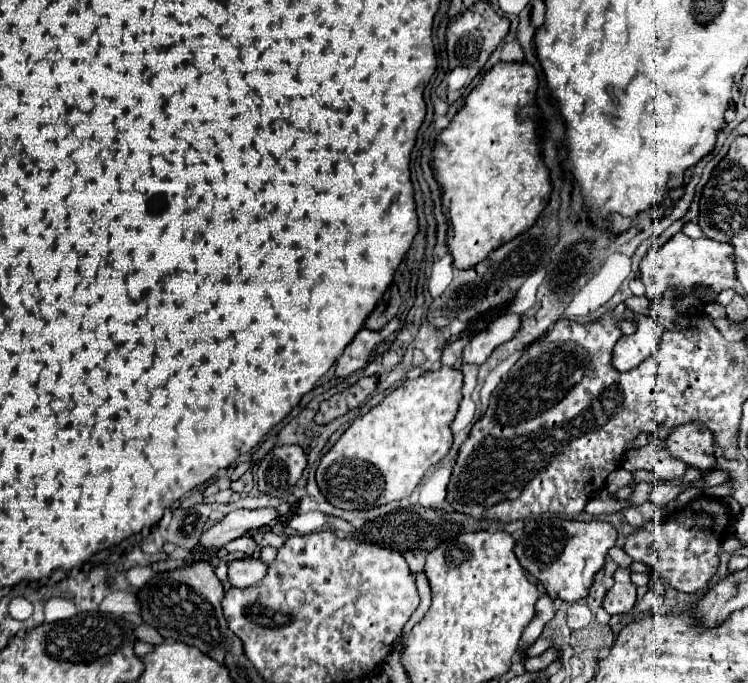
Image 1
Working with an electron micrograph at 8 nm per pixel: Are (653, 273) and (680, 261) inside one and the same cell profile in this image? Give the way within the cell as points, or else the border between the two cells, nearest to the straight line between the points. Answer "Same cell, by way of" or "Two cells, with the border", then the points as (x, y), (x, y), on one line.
Same cell, by way of (679, 271)

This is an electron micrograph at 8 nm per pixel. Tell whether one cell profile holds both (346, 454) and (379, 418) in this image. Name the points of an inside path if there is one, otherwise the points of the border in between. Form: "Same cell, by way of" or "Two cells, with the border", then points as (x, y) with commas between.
Same cell, by way of (366, 435)

